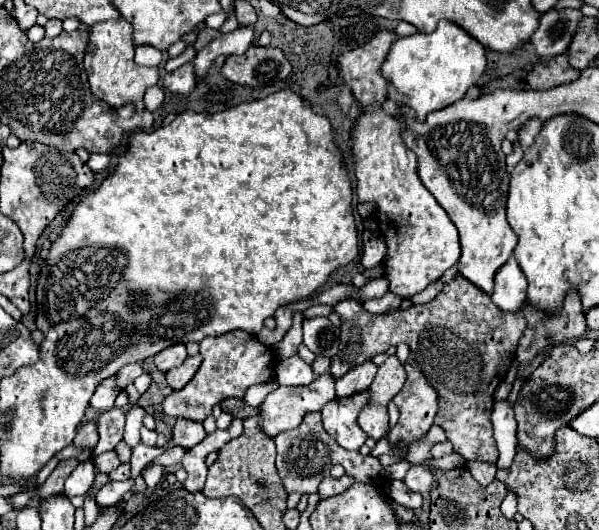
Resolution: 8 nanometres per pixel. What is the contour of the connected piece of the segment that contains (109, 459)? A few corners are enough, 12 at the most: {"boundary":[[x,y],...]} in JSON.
{"boundary":[[115,450],[93,456],[99,472],[113,472],[121,462]]}

